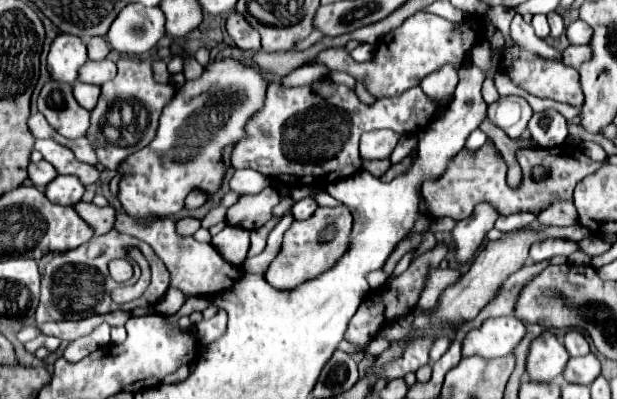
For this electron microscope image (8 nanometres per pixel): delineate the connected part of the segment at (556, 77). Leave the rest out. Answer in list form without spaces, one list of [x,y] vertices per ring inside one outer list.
[[[513,45],[511,51],[505,49],[505,57],[501,61],[501,71],[507,75],[507,57],[517,57],[513,61],[513,83],[517,83],[519,87],[523,87],[525,91],[537,95],[537,97],[547,97],[547,99],[555,99],[561,103],[569,103],[573,107],[581,107],[583,105],[583,91],[579,85],[579,71],[573,67],[567,67],[563,63],[557,61],[541,61],[539,57],[535,57],[529,51],[519,49],[517,45]]]

